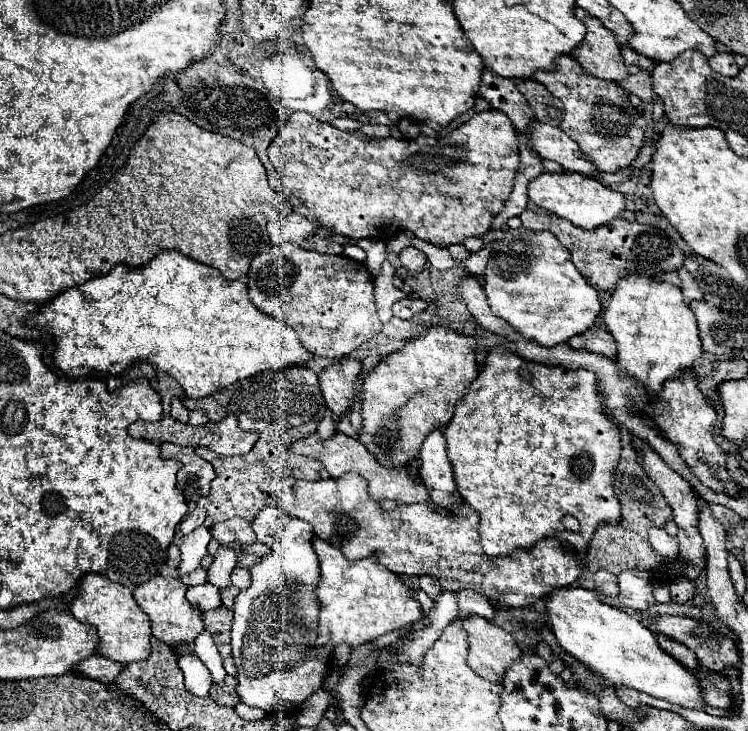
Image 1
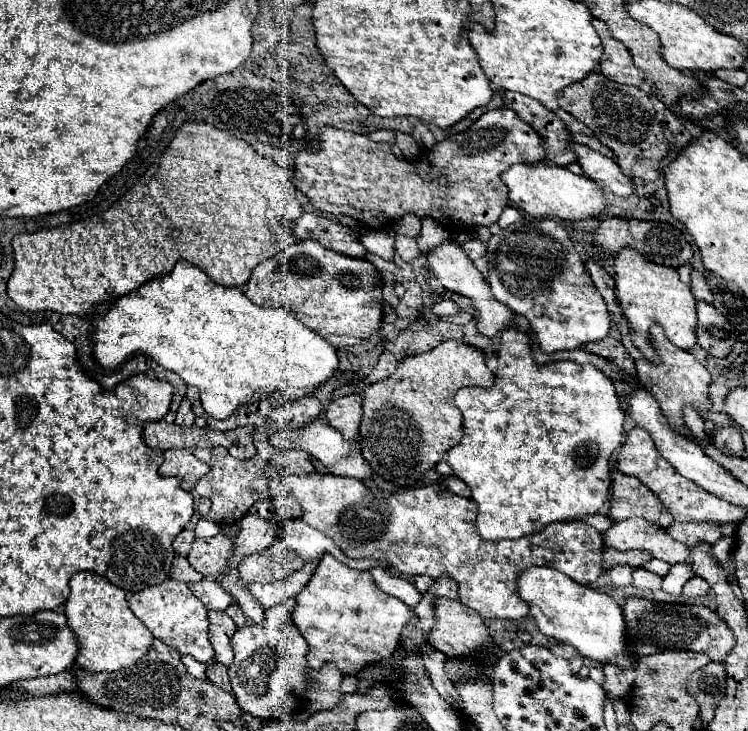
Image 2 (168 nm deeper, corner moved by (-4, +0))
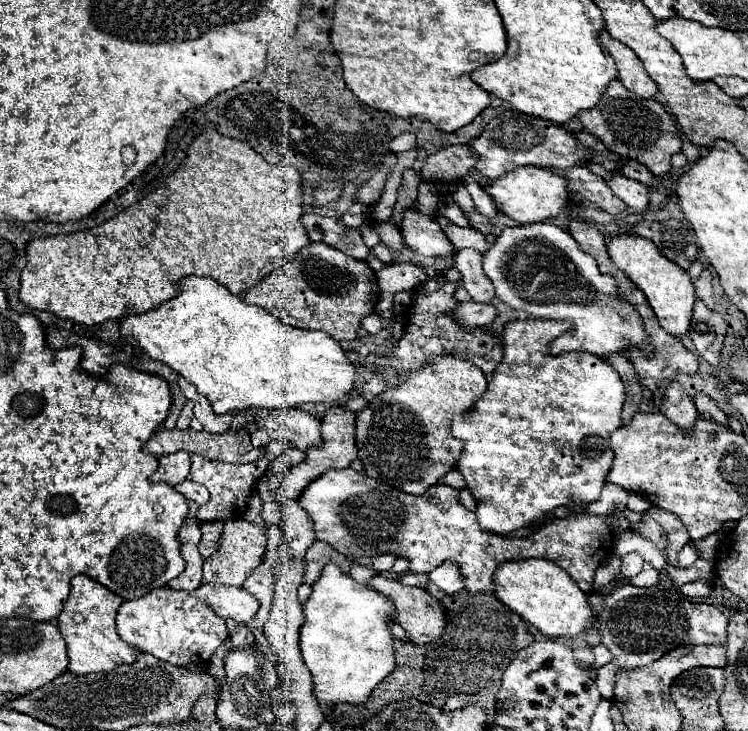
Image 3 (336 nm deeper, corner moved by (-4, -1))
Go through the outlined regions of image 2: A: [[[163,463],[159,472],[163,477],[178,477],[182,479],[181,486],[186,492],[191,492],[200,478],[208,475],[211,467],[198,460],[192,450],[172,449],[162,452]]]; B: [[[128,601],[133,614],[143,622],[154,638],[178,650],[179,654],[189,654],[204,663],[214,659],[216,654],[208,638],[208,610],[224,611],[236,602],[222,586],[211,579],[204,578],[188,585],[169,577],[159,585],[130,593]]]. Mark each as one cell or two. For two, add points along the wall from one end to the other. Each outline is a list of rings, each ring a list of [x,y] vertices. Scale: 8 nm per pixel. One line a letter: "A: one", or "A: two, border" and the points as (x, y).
A: one
B: two, border (188, 585), (190, 591), (208, 609)

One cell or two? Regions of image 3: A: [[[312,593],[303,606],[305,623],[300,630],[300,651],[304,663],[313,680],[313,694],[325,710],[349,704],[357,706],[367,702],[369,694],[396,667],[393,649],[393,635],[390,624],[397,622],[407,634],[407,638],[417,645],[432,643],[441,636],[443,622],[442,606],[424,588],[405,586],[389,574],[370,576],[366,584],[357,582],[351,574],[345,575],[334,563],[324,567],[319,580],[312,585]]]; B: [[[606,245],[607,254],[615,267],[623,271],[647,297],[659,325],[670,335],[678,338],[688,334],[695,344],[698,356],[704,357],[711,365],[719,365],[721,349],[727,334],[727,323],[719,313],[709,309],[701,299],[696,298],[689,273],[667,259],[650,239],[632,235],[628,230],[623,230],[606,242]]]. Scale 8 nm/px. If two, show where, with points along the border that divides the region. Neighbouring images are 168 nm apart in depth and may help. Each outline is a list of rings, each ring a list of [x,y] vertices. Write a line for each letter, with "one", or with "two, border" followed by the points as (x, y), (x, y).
A: two, border (365, 585), (383, 594), (388, 599), (393, 606), (393, 612), (390, 617), (394, 621)
B: two, border (696, 298), (692, 306), (687, 329), (688, 333)

